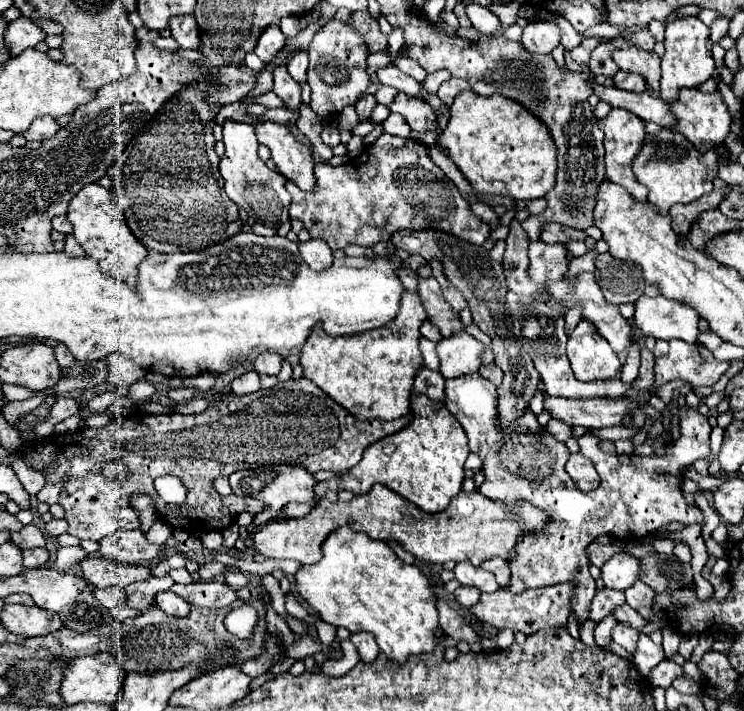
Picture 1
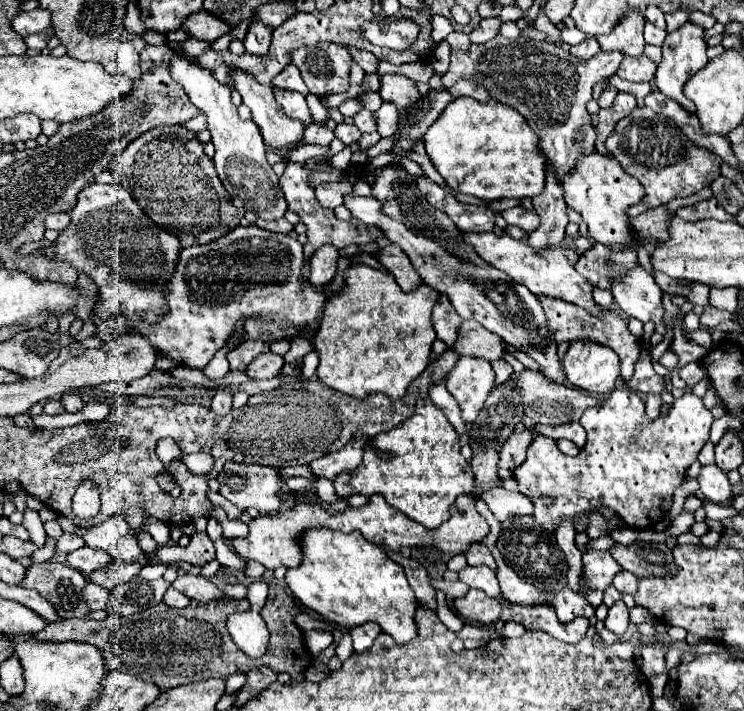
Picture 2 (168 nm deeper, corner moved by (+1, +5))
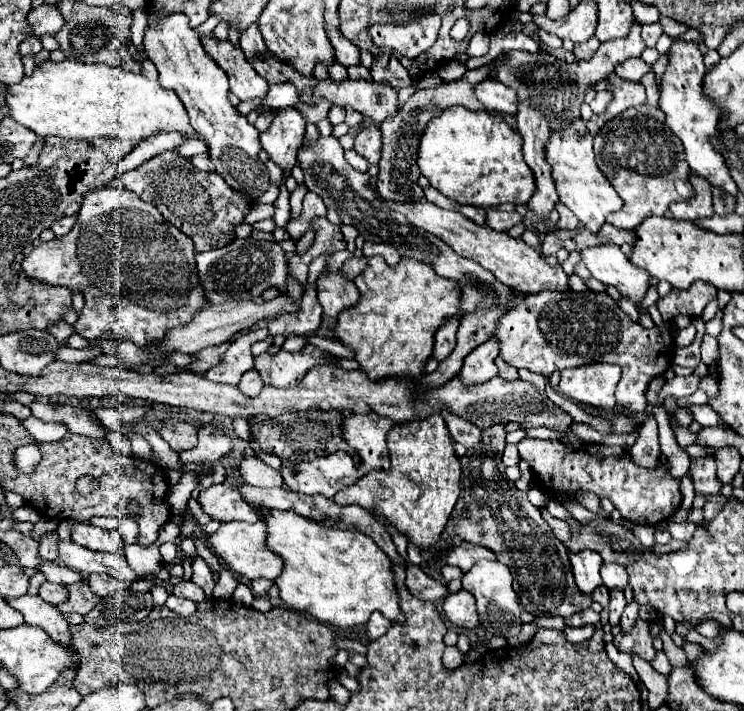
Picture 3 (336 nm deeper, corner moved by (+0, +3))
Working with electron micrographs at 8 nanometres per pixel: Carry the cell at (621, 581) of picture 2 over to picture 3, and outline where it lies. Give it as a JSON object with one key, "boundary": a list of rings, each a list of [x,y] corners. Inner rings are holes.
{"boundary":[[[604,562],[604,564],[602,564],[602,570],[600,570],[600,574],[602,574],[602,582],[604,582],[608,588],[614,588],[614,586],[618,586],[618,588],[624,588],[624,586],[628,584],[626,570],[624,570],[624,566],[620,566],[620,564]]]}

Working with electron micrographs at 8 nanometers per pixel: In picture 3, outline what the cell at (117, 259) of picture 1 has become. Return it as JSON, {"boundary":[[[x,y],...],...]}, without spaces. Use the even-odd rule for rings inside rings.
{"boundary":[[[106,186],[88,192],[74,228],[62,238],[40,242],[24,258],[22,270],[36,280],[68,286],[84,294],[86,304],[74,324],[76,334],[86,340],[130,340],[154,360],[166,358],[158,352],[158,342],[166,332],[174,326],[190,324],[194,314],[208,304],[198,280],[192,240],[166,222],[152,204],[126,188]],[[120,244],[128,252],[126,258],[114,256]],[[104,254],[110,254],[110,258],[98,262]]]}

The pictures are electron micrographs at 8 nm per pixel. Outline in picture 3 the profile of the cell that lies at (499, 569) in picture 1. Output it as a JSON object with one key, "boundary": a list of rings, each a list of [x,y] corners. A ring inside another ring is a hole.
{"boundary":[[[460,542],[450,554],[448,554],[448,564],[450,566],[456,566],[460,568],[462,572],[468,572],[478,560],[496,560],[494,552],[490,552],[488,548],[484,546],[478,546],[478,544],[470,544],[470,542]]]}

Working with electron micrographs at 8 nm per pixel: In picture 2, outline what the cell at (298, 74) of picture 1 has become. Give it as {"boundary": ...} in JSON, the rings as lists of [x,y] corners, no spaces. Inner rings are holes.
{"boundary":[[[289,64],[281,74],[277,74],[273,78],[273,86],[279,86],[283,90],[295,90],[295,92],[301,92],[301,94],[307,94],[307,86],[301,78],[301,72],[295,64]]]}

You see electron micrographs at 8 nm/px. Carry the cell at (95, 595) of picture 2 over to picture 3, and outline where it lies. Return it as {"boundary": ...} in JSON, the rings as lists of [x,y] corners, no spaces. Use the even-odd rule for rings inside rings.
{"boundary":[[[86,582],[66,586],[66,590],[68,590],[68,598],[56,606],[62,614],[66,614],[66,612],[88,614],[100,602],[100,598],[96,594],[92,594],[92,590]]]}

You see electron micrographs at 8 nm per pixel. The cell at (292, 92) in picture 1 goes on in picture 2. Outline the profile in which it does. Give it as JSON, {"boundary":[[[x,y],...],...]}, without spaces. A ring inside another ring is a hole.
{"boundary":[[[273,88],[273,92],[275,92],[277,104],[285,110],[285,114],[287,114],[289,118],[301,120],[301,122],[305,122],[305,126],[309,126],[309,122],[311,122],[311,112],[309,112],[309,108],[307,108],[307,102],[305,102],[305,96],[303,96],[303,94],[289,92],[289,90],[279,90],[279,88]]]}

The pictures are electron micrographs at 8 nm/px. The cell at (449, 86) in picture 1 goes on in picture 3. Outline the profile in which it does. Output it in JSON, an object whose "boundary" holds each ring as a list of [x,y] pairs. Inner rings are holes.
{"boundary":[[[486,80],[486,84],[478,84],[476,88],[478,100],[490,110],[490,112],[504,112],[504,114],[516,114],[518,96],[512,88],[506,88],[498,80]]]}

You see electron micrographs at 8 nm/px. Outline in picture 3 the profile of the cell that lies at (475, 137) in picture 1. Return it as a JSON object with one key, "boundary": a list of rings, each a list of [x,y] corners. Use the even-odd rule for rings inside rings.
{"boundary":[[[462,106],[446,108],[440,116],[436,116],[426,124],[420,136],[416,164],[420,168],[420,174],[430,180],[430,186],[434,186],[444,196],[448,196],[458,204],[470,204],[478,208],[488,208],[488,206],[494,208],[504,202],[528,204],[536,188],[534,176],[522,156],[520,134],[514,132],[500,116],[494,116],[494,114],[490,116],[488,112],[470,112]]]}

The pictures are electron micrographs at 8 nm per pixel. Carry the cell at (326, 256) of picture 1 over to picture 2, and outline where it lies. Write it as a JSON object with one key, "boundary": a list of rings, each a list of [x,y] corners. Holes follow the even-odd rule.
{"boundary":[[[323,245],[311,256],[311,282],[317,286],[329,284],[338,270],[339,251],[332,245]]]}

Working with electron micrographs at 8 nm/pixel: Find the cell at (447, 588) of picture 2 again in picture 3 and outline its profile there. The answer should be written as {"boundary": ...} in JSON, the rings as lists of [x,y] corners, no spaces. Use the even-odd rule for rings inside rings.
{"boundary":[[[414,564],[406,566],[406,588],[414,598],[430,600],[430,602],[436,602],[448,594],[448,588],[444,584],[432,580]]]}

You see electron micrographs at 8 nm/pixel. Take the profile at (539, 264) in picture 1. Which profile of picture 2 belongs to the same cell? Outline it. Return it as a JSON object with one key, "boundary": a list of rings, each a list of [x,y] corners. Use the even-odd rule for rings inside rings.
{"boundary":[[[547,168],[545,188],[539,196],[533,198],[533,206],[535,212],[541,216],[541,226],[529,234],[527,244],[533,246],[533,250],[537,252],[551,246],[559,246],[565,238],[565,226],[569,224],[569,218],[561,184],[557,184],[551,168]]]}

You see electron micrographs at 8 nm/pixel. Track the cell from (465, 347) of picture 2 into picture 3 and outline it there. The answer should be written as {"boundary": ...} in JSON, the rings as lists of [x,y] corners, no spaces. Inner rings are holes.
{"boundary":[[[696,280],[688,290],[680,292],[680,294],[668,294],[666,298],[658,300],[658,310],[664,318],[664,326],[654,326],[650,330],[638,326],[636,322],[632,322],[618,306],[618,302],[614,302],[608,294],[604,292],[550,292],[550,290],[542,290],[538,294],[530,294],[526,296],[526,300],[522,304],[518,304],[518,308],[512,308],[506,316],[502,316],[502,320],[498,322],[498,332],[494,332],[500,340],[500,356],[514,368],[526,368],[530,372],[542,374],[542,376],[550,376],[552,372],[562,372],[566,368],[576,368],[582,364],[594,364],[594,362],[610,362],[610,364],[618,364],[622,368],[622,378],[616,387],[615,399],[616,406],[620,410],[626,410],[626,414],[638,414],[644,412],[648,402],[646,402],[646,390],[648,384],[656,378],[662,376],[670,366],[672,366],[672,350],[674,350],[674,330],[672,330],[672,320],[676,316],[690,316],[690,318],[698,318],[702,314],[702,310],[706,308],[706,304],[716,296],[716,288],[712,284],[706,284],[704,280]]]}

